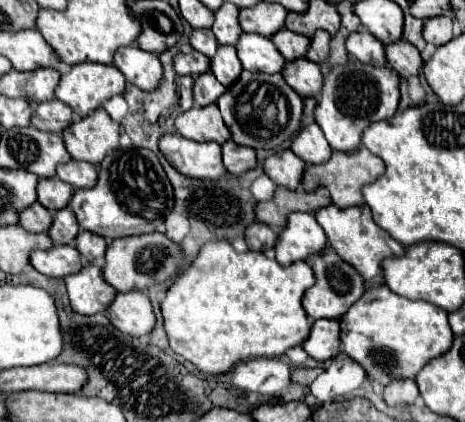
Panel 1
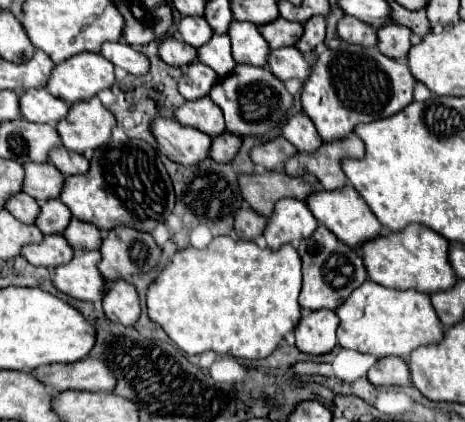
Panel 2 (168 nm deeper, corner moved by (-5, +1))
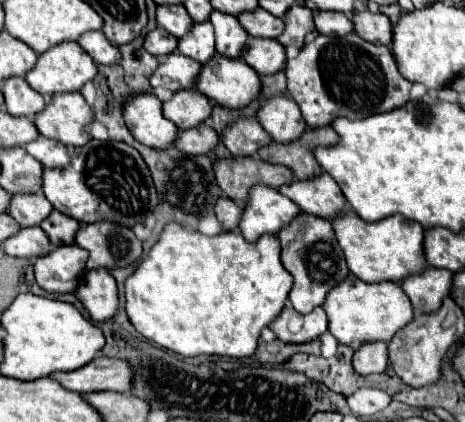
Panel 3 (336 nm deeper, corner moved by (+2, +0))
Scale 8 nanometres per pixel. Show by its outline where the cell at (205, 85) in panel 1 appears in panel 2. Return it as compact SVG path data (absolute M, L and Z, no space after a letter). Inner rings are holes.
M195 60L185 68L185 74L179 78L177 86L185 100L197 100L197 98L207 96L211 86L217 80L219 80L219 76L215 76L215 72L211 72L211 68L207 68L207 64L201 64L199 60Z

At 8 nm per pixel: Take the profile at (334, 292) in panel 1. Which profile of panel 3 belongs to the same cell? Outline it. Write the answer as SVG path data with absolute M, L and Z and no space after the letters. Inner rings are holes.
M300 213L278 233L278 239L282 243L282 263L294 277L294 287L288 299L298 313L310 313L314 307L324 305L324 297L332 291L332 287L340 285L350 275L332 223L308 213Z

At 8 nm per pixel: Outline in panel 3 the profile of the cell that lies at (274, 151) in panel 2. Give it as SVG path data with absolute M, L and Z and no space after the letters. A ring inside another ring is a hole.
M238 119L228 129L224 129L224 145L234 157L254 157L258 149L268 145L272 137L262 129L258 121L252 119Z

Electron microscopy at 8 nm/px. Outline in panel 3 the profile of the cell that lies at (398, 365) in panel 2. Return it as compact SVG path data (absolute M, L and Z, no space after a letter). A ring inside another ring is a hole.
M382 341L362 345L352 357L352 365L358 375L384 373L388 363L388 345L384 345Z

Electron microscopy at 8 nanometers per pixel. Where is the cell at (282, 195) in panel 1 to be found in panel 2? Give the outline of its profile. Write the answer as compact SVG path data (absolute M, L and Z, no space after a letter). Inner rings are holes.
M263 172L263 174L239 174L239 190L249 206L261 216L269 218L273 206L281 198L305 200L307 194L319 190L319 182L311 174L287 176L285 172Z

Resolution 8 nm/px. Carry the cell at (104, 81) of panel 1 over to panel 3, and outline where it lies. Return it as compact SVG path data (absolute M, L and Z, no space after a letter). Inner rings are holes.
M64 43L48 49L48 53L38 55L38 63L26 75L26 81L34 91L46 97L56 93L72 93L72 91L80 91L86 81L92 81L96 77L96 69L98 65L94 63L94 59L88 53L84 53L84 49L78 43Z

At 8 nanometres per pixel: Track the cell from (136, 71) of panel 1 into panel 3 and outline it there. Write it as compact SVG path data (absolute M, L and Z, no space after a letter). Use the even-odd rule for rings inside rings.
M84 33L78 43L100 65L116 65L116 61L120 61L118 47L112 45L104 33Z

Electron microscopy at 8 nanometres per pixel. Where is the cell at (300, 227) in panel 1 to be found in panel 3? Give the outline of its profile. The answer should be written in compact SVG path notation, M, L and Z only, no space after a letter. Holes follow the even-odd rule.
M256 185L250 191L244 207L240 231L246 241L256 243L262 235L276 235L280 229L284 229L284 225L288 225L296 213L300 213L300 209L280 191L266 185Z

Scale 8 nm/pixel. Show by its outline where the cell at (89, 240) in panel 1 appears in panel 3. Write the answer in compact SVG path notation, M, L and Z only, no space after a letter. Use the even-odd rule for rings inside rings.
M52 211L40 225L48 239L52 241L52 245L68 245L68 243L74 243L76 239L76 231L80 229L80 223L74 221L72 217L64 217L62 213L56 213Z

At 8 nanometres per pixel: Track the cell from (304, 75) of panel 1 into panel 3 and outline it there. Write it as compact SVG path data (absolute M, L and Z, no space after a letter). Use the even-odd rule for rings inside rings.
M250 37L242 57L252 69L256 69L258 75L276 75L284 71L286 65L286 49L274 39L262 41Z

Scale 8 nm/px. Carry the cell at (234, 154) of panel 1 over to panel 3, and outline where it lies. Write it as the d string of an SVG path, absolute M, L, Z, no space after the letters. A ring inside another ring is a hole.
M194 127L186 131L178 131L176 147L188 155L208 155L216 143L220 141L220 135L212 127Z

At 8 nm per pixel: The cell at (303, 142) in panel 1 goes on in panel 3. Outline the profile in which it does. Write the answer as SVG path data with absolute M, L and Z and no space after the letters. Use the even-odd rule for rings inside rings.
M290 97L264 99L258 111L258 121L274 141L296 141L306 129L300 109Z

